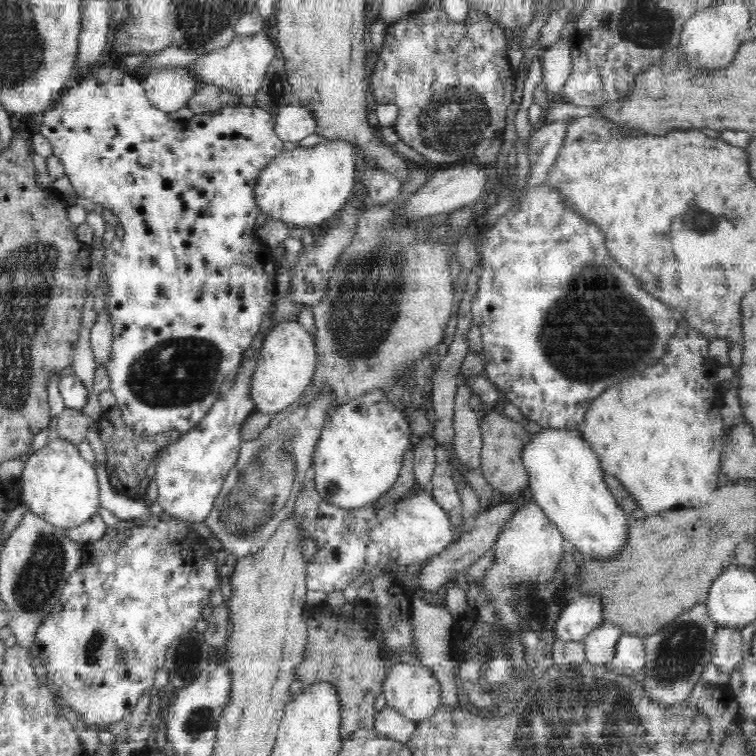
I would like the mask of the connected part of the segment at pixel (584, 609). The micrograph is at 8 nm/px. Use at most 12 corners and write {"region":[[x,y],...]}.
{"region":[[580,596],[558,608],[558,642],[581,642],[602,624],[598,598]]}

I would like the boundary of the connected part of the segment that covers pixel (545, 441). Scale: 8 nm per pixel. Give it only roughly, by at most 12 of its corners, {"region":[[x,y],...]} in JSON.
{"region":[[542,427],[525,492],[584,558],[626,540],[628,515],[581,432]]}

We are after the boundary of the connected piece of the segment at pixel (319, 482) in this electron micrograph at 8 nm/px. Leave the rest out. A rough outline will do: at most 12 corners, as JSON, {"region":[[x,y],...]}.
{"region":[[377,387],[332,410],[318,493],[359,508],[394,486],[413,441]]}

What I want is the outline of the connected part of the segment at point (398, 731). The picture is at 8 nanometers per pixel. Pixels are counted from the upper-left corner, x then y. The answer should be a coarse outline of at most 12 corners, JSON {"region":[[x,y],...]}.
{"region":[[386,705],[372,728],[382,737],[406,743],[416,721]]}

